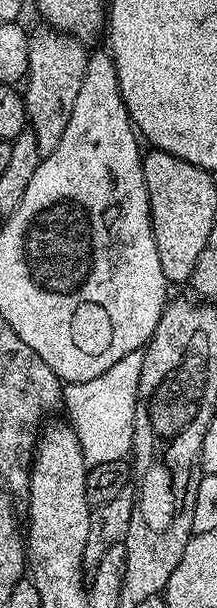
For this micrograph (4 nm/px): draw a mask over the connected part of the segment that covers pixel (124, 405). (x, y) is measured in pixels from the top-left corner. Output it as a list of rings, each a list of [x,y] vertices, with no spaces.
[[[132,351],[120,361],[114,361],[106,373],[90,381],[63,384],[62,407],[68,410],[67,418],[82,445],[85,463],[102,465],[102,461],[118,461],[131,452],[138,377],[142,377],[143,360],[140,351]]]

